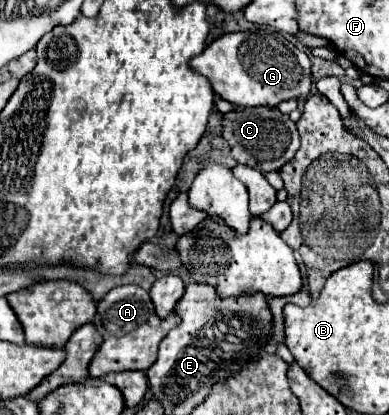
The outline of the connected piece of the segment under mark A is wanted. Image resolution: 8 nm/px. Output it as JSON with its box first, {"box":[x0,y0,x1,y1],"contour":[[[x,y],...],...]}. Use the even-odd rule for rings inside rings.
{"box":[89,286,181,378],"contour":[[[119,286],[113,288],[99,304],[95,314],[95,328],[101,334],[103,342],[95,354],[95,358],[89,364],[89,376],[91,378],[103,378],[111,372],[125,372],[125,370],[147,370],[155,358],[157,348],[161,340],[179,324],[181,318],[177,314],[169,314],[167,318],[159,318],[155,314],[153,302],[149,298],[149,292],[139,286]]]}

